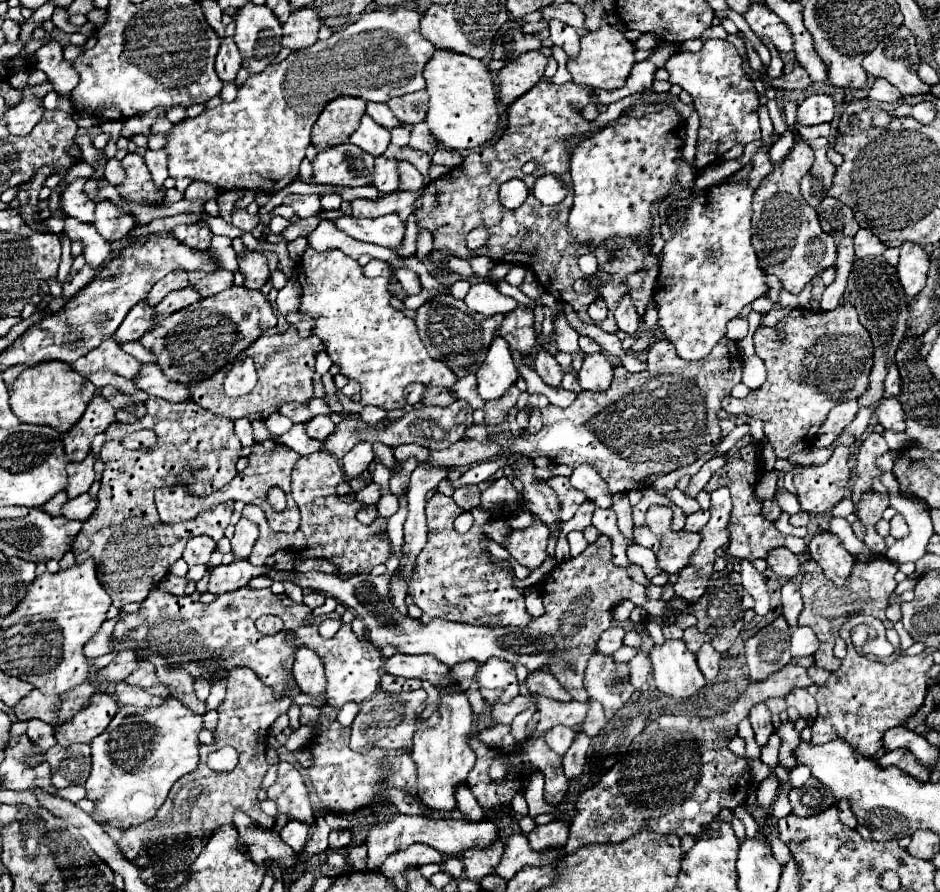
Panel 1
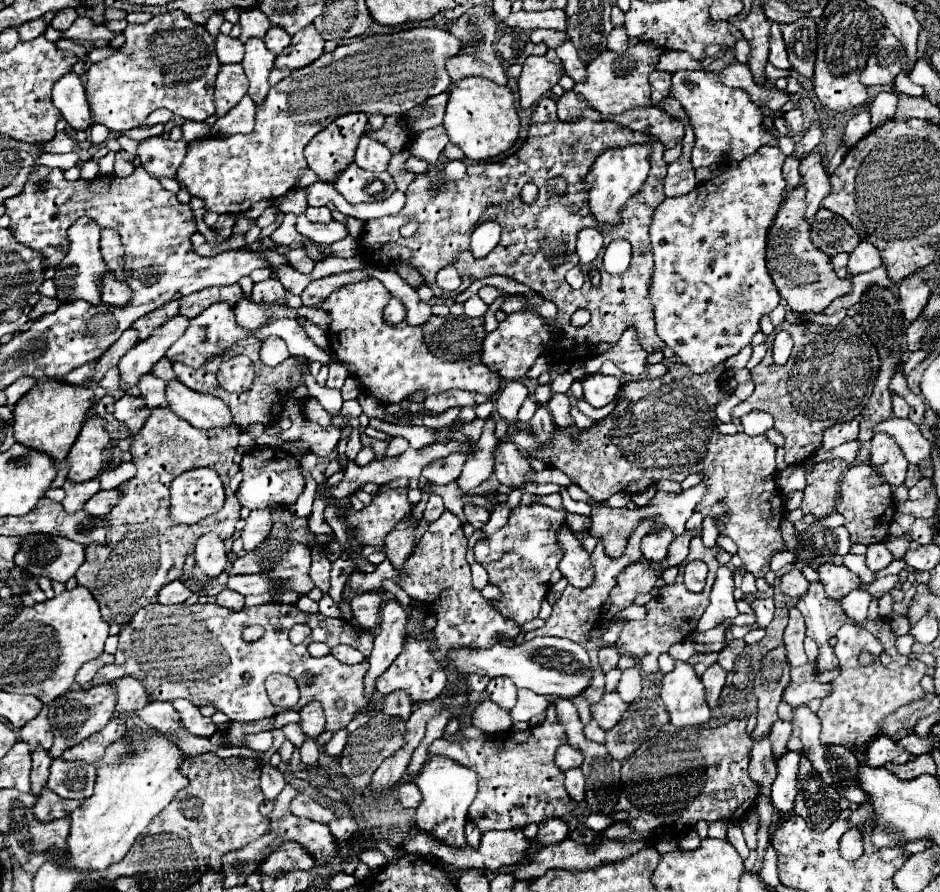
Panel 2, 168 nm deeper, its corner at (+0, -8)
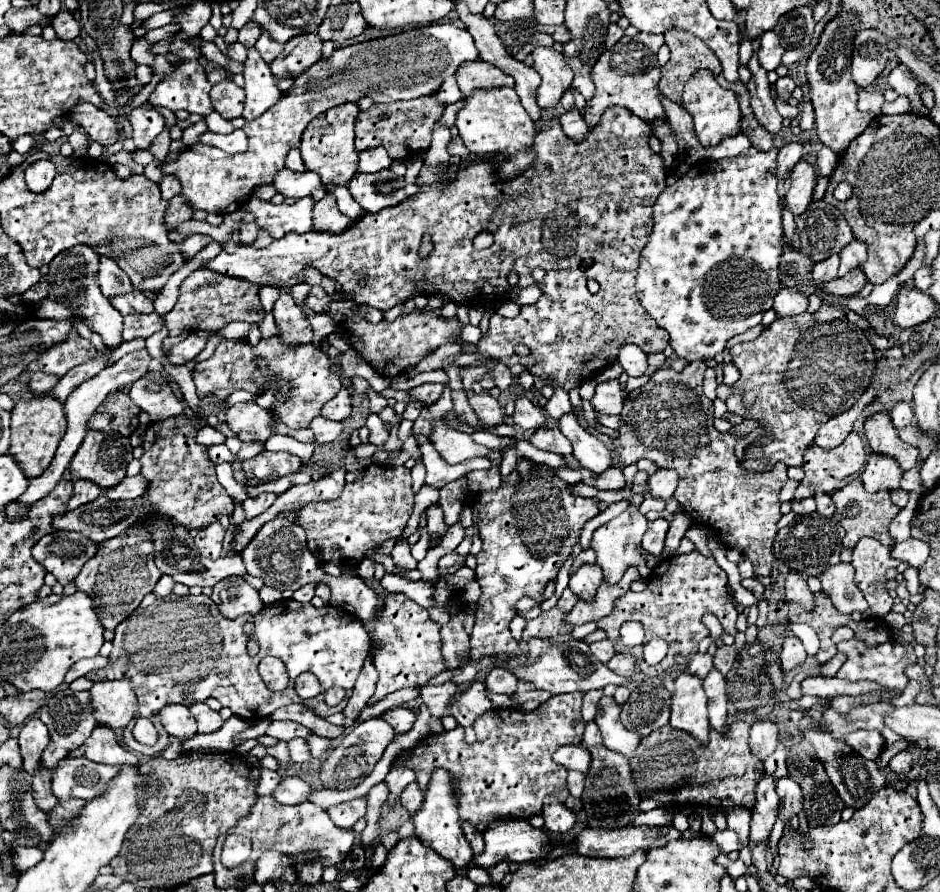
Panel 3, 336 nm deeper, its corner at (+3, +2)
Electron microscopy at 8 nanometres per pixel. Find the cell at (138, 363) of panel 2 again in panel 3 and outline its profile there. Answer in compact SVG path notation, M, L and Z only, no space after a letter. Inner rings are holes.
M139 349L139 351L127 353L125 357L121 357L119 361L115 361L113 365L105 367L99 375L91 377L89 381L85 381L85 385L77 387L77 389L67 397L67 401L65 401L65 415L67 415L67 421L69 421L67 433L65 433L63 441L59 443L57 453L55 453L51 465L45 469L45 473L43 473L41 477L35 477L35 479L29 481L29 487L27 487L27 491L19 497L19 503L33 505L33 503L39 501L41 497L45 497L49 491L53 491L53 487L59 483L63 471L69 467L69 463L71 463L75 451L79 449L79 445L81 445L81 441L83 441L83 437L85 437L85 433L87 433L87 421L89 421L89 417L95 413L95 409L101 405L101 401L103 401L109 393L113 393L113 391L117 391L117 389L127 389L133 381L137 381L137 379L147 371L149 361L151 361L151 357L149 357L147 349Z

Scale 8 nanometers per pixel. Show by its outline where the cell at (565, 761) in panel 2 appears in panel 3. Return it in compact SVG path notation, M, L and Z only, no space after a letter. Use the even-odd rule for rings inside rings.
M567 745L567 747L561 747L557 749L557 753L553 755L553 761L561 763L563 767L567 769L575 769L575 771L581 771L581 773L587 773L589 769L589 761L591 761L591 755L585 747L581 745Z

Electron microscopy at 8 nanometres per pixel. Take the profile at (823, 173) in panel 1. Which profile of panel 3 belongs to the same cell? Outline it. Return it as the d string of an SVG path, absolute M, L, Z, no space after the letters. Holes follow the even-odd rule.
M801 159L793 167L793 185L785 193L785 203L787 203L787 207L791 209L793 215L801 215L807 209L807 205L811 203L815 181L817 181L815 167Z

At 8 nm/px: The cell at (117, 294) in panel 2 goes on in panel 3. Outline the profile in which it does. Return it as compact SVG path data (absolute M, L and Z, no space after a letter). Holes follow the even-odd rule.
M133 291L133 293L125 293L121 297L113 297L111 305L121 313L121 315L131 315L131 313L149 313L153 311L153 303L151 299L145 297L145 293L141 291Z

